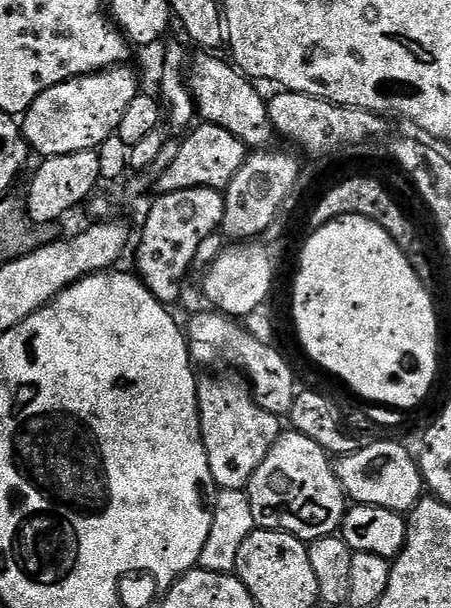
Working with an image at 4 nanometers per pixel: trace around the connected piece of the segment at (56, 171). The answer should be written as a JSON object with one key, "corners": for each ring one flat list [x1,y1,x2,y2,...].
{"corners":[[92,149,47,157,40,163,42,165,34,171,29,181,29,194,25,197,25,209,37,225,53,225,60,217,67,216,76,205,84,206,94,196,93,188,103,181,99,152]]}

